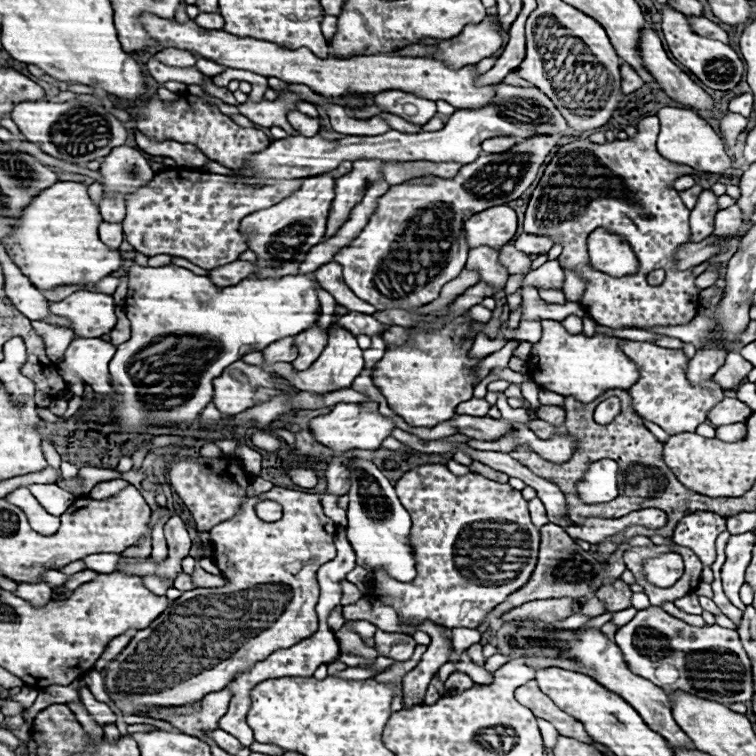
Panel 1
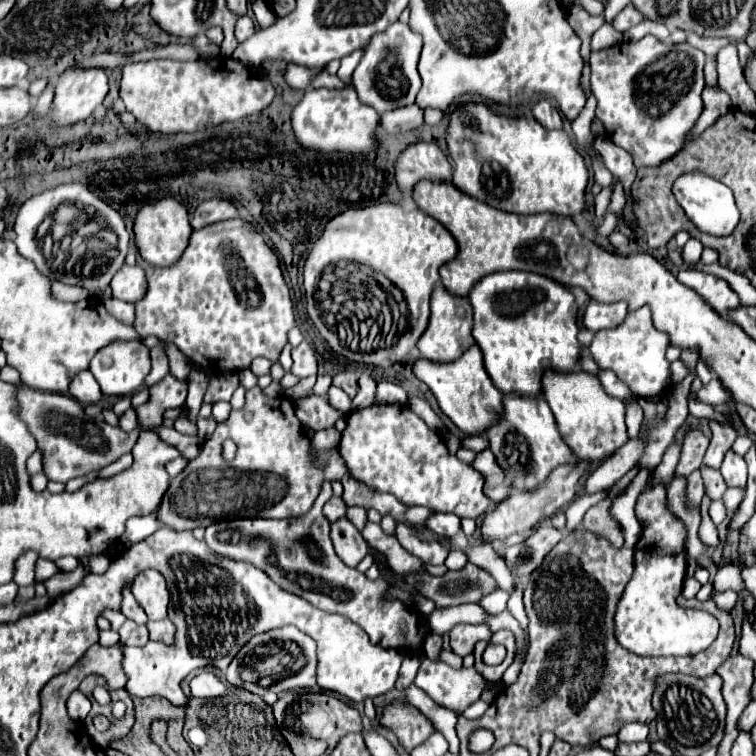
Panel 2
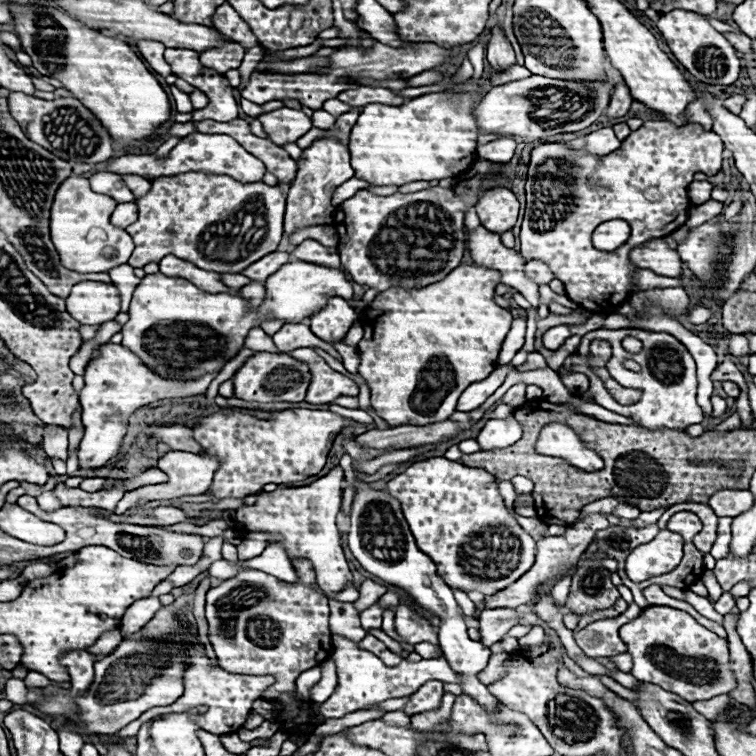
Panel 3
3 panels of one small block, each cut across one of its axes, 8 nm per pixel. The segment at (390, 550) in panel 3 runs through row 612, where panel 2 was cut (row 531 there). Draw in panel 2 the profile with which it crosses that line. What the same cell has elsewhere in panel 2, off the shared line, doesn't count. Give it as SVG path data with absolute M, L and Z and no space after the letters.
M434 514L426 520L426 526L438 536L454 536L462 530L460 518L454 518L454 514Z

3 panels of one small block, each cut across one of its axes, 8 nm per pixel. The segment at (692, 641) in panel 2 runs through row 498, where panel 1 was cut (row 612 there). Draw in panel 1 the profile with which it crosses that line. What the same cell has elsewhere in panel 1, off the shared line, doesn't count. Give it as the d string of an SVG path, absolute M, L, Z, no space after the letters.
M648 606L638 610L638 614L616 632L616 644L630 670L642 678L650 680L650 668L658 668L662 664L676 666L680 678L674 684L662 686L668 694L680 690L720 704L748 702L754 696L750 658L746 656L736 630L728 630L718 624L696 628L670 616L660 606Z

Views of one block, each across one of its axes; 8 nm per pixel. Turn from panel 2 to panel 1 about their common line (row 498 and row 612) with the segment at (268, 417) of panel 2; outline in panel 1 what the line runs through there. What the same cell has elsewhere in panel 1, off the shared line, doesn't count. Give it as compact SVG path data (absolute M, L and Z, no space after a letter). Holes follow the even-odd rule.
M274 486L268 492L246 498L236 516L214 526L210 534L214 542L214 560L221 575L228 578L230 584L226 584L224 588L194 588L190 592L184 592L146 630L136 632L130 644L106 668L104 686L118 710L138 714L164 706L182 706L202 700L206 694L226 688L234 674L248 670L254 662L266 658L266 654L272 654L280 648L290 648L302 638L314 634L314 630L318 628L314 606L318 602L320 586L316 580L316 572L322 564L336 558L336 524L322 512L320 494L306 494ZM266 498L282 504L284 516L274 524L262 522L254 512L254 504Z

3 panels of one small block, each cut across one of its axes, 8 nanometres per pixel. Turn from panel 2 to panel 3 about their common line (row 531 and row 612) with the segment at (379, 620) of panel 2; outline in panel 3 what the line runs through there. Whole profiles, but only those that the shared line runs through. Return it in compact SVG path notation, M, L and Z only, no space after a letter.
M294 560L292 562L298 574L296 584L280 582L274 576L266 576L258 570L240 570L234 578L224 580L220 586L210 588L206 594L206 618L210 626L210 642L214 652L218 654L218 666L232 674L272 674L276 678L273 684L264 693L264 699L273 702L276 692L293 692L295 681L302 672L322 664L332 650L332 638L328 628L328 598L320 596L310 586L314 584L314 572L308 568L308 560Z

